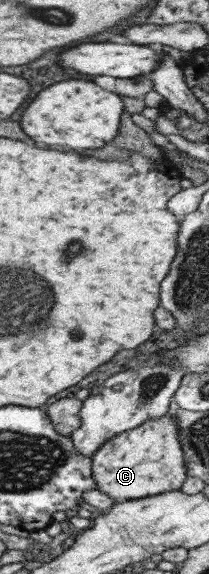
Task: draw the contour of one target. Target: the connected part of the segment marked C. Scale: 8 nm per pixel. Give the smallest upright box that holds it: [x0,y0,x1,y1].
[94,414,186,502]

